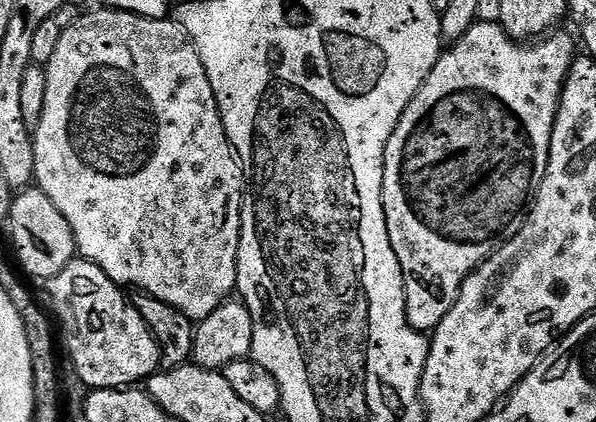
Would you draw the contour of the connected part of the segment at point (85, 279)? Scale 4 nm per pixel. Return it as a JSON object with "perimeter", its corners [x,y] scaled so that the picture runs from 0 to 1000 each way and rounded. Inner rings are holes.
{"perimeter":[[[139,611],[119,616],[97,652],[89,654],[86,664],[79,666],[77,682],[81,682],[82,697],[87,699],[89,725],[94,727],[96,751],[92,749],[92,756],[97,761],[97,768],[97,756],[101,756],[101,768],[107,775],[107,806],[114,813],[114,834],[121,841],[121,863],[128,870],[128,891],[143,910],[143,922],[159,924],[164,919],[213,919],[216,915],[228,915],[237,905],[247,903],[248,893],[260,891],[263,882],[270,879],[268,822],[258,791],[245,773],[238,744],[232,744],[232,735],[221,723],[220,709],[213,699],[208,704],[210,685],[203,675],[193,673],[163,626]]]}

